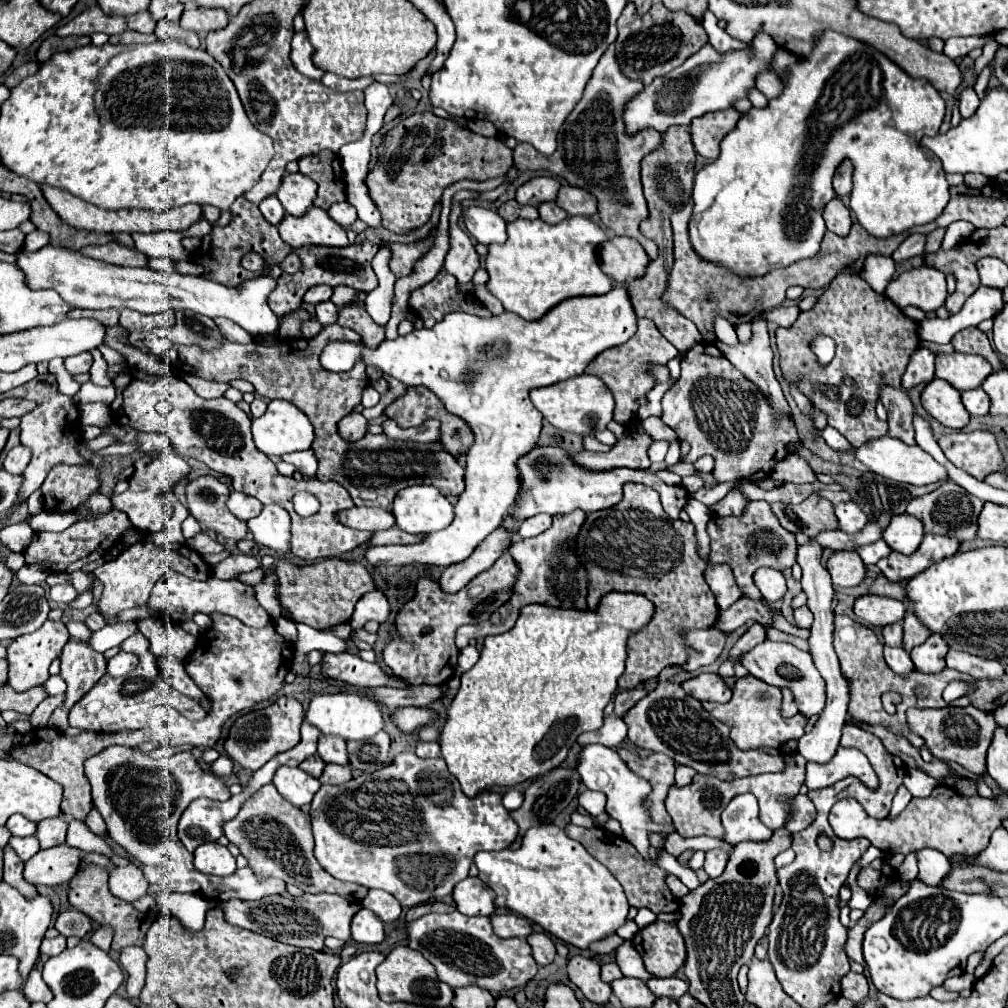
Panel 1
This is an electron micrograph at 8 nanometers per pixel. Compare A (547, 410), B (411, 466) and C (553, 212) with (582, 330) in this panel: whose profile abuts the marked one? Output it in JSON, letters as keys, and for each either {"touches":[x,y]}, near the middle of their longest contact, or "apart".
{"A":{"touches":[546,386]},"B":{"touches":[332,370]},"C":"apart"}

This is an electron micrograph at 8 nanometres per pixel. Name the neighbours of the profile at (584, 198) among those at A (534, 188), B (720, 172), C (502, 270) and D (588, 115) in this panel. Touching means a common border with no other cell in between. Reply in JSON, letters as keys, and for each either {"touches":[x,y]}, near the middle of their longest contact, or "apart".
{"A":{"touches":[557,191]},"B":"apart","C":{"touches":[579,215]},"D":{"touches":[585,190]}}

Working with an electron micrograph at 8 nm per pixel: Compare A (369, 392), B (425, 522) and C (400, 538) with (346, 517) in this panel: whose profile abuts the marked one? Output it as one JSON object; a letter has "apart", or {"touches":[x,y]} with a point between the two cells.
{"A":"apart","B":{"touches":[393,518]},"C":{"touches":[383,529]}}

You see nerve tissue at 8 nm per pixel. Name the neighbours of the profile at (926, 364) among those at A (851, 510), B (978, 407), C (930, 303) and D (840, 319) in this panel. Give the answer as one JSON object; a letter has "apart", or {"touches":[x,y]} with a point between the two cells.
{"A":"apart","B":"apart","C":"apart","D":{"touches":[907,366]}}

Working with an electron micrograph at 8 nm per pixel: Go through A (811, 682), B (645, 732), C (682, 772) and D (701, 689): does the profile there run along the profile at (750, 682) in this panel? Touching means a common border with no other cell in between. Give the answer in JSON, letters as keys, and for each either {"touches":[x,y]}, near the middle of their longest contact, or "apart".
{"A":{"touches":[765,681]},"B":{"touches":[729,735]},"C":"apart","D":{"touches":[720,702]}}

